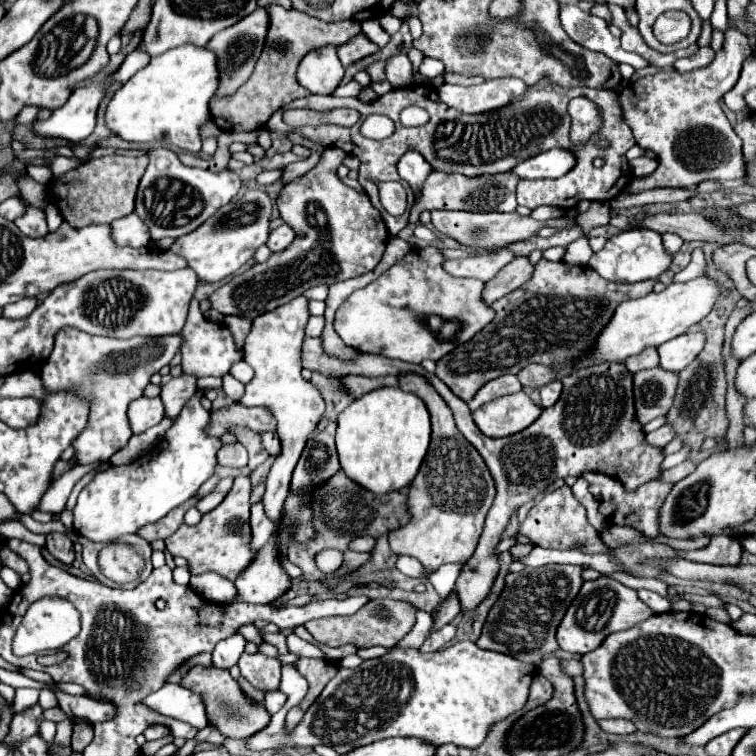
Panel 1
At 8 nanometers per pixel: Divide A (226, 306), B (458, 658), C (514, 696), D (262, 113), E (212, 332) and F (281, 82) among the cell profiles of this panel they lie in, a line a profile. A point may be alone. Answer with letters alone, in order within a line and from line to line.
A
B C
D F
E

